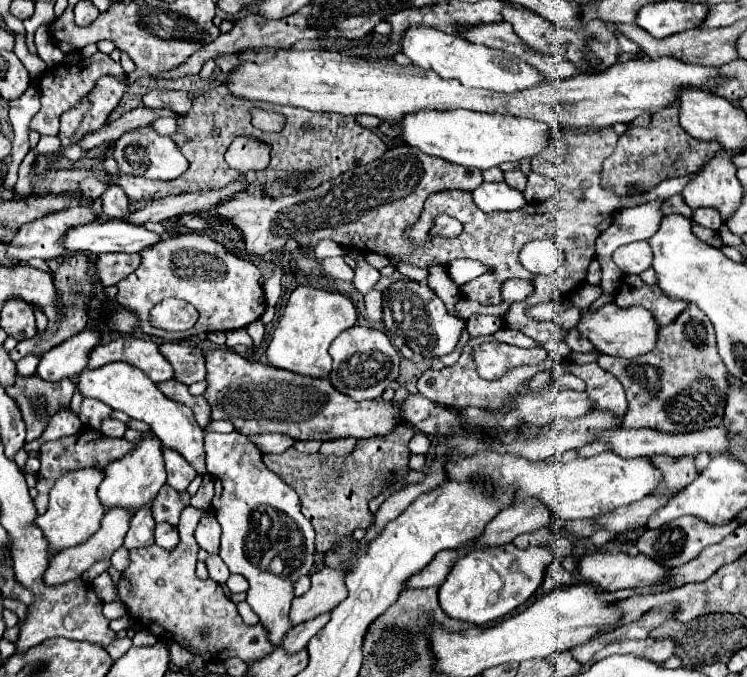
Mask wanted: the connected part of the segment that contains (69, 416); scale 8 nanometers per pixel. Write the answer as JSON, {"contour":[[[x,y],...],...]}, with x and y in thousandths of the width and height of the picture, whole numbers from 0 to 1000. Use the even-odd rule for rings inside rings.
{"contour":[[[90,603],[87,609],[82,606],[82,609],[76,609],[76,612],[68,617],[66,629],[60,632],[60,638],[58,638],[50,650],[33,656],[33,665],[36,665],[39,671],[50,671],[52,662],[55,662],[55,656],[68,653],[68,650],[76,650],[76,647],[84,647],[84,644],[98,644],[100,638],[108,635],[108,629],[111,629],[108,620],[106,620],[92,603]]]}

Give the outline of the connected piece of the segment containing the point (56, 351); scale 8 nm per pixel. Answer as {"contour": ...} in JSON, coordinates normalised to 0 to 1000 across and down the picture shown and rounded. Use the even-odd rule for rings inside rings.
{"contour":[[[114,484],[100,499],[92,499],[84,508],[66,517],[55,529],[47,549],[52,558],[58,558],[63,564],[79,564],[84,558],[100,558],[114,547],[116,523],[130,508],[133,508],[130,487]]]}

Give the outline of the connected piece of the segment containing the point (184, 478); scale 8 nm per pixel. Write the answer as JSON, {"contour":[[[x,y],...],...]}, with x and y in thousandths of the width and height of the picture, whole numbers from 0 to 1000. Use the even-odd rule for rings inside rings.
{"contour":[[[218,662],[218,677],[224,694],[224,715],[240,727],[250,724],[250,718],[261,706],[261,694],[256,691],[256,685],[250,685],[250,679],[245,679],[245,674],[240,674],[240,668],[229,662]]]}

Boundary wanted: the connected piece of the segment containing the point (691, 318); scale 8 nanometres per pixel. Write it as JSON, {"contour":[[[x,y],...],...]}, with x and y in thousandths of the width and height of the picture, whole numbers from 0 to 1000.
{"contour":[[[922,449],[901,479],[888,482],[882,487],[880,508],[871,520],[845,532],[802,523],[799,535],[805,538],[807,547],[818,549],[839,579],[842,606],[833,620],[837,632],[882,632],[888,638],[930,638],[930,635],[968,626],[968,597],[973,597],[973,573],[976,573],[973,544],[965,526],[960,523],[954,482],[949,470],[930,449]]]}

